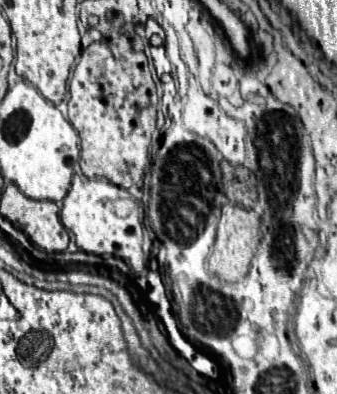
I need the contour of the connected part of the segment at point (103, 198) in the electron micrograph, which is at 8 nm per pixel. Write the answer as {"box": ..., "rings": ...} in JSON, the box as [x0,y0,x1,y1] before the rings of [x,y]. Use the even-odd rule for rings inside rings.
{"box":[61,176,147,272],"rings":[[[73,176],[73,184],[63,198],[61,208],[63,226],[75,236],[77,248],[91,254],[111,254],[127,262],[133,272],[143,272],[147,260],[141,250],[143,242],[143,220],[141,202],[135,200],[127,190],[107,180],[87,180],[85,176]]]}

